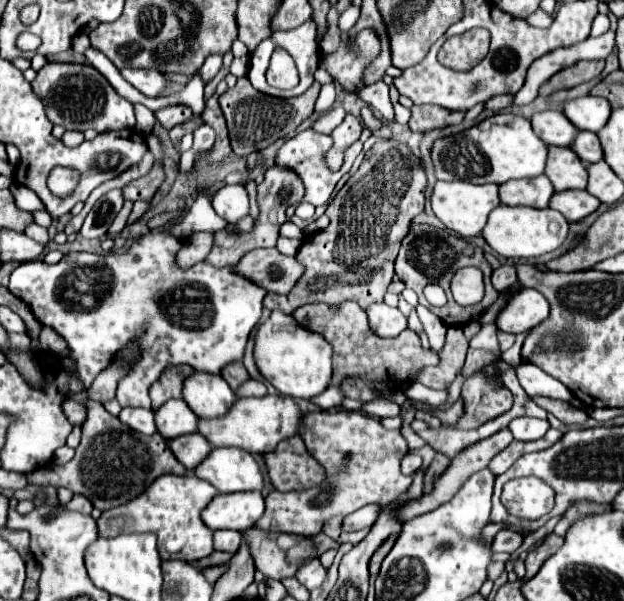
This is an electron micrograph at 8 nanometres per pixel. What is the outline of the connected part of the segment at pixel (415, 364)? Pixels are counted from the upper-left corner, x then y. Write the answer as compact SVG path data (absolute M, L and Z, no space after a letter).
M345 301L337 307L329 305L303 305L293 317L297 323L309 331L315 331L327 339L333 347L333 377L329 385L339 385L349 375L363 375L371 379L385 381L391 389L399 389L403 383L413 381L417 369L437 365L438 355L431 349L421 347L421 341L415 331L405 329L393 339L377 337L367 323L367 313L353 301Z

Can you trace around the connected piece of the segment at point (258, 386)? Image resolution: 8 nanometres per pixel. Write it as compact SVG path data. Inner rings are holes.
M247 379L235 393L237 393L239 397L263 397L263 395L267 395L267 387L265 387L261 381Z

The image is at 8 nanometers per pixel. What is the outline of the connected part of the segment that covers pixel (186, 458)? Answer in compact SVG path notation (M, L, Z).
M199 433L181 435L167 443L169 443L169 449L173 451L173 455L177 455L177 459L187 467L187 471L193 471L211 451L209 441Z

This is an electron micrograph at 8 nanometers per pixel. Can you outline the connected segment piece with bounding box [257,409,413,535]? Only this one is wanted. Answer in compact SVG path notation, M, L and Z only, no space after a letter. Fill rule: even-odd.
M313 411L301 419L299 437L305 441L309 455L313 455L327 471L327 481L317 489L279 493L265 497L265 515L257 521L259 529L317 535L323 521L333 515L349 515L365 505L389 505L397 501L413 483L413 477L401 473L401 459L407 455L407 443L399 431L387 431L361 411Z

